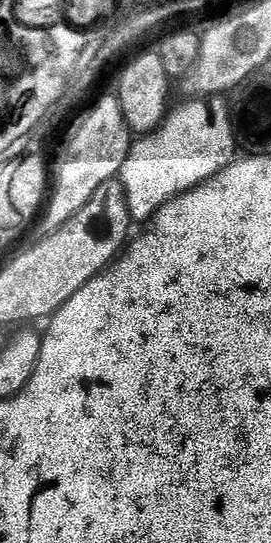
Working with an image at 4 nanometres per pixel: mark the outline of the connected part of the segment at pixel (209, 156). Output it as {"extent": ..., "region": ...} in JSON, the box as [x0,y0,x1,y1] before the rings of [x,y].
{"extent":[118,96,237,223],"region":[[[213,96],[209,105],[207,100],[190,101],[173,108],[161,126],[151,133],[143,134],[137,138],[128,150],[126,162],[120,168],[118,180],[127,197],[129,218],[141,223],[151,220],[153,214],[177,196],[187,193],[213,175],[220,173],[235,160],[237,152],[236,140],[233,139],[233,128],[230,127],[227,102],[221,96]]]}

